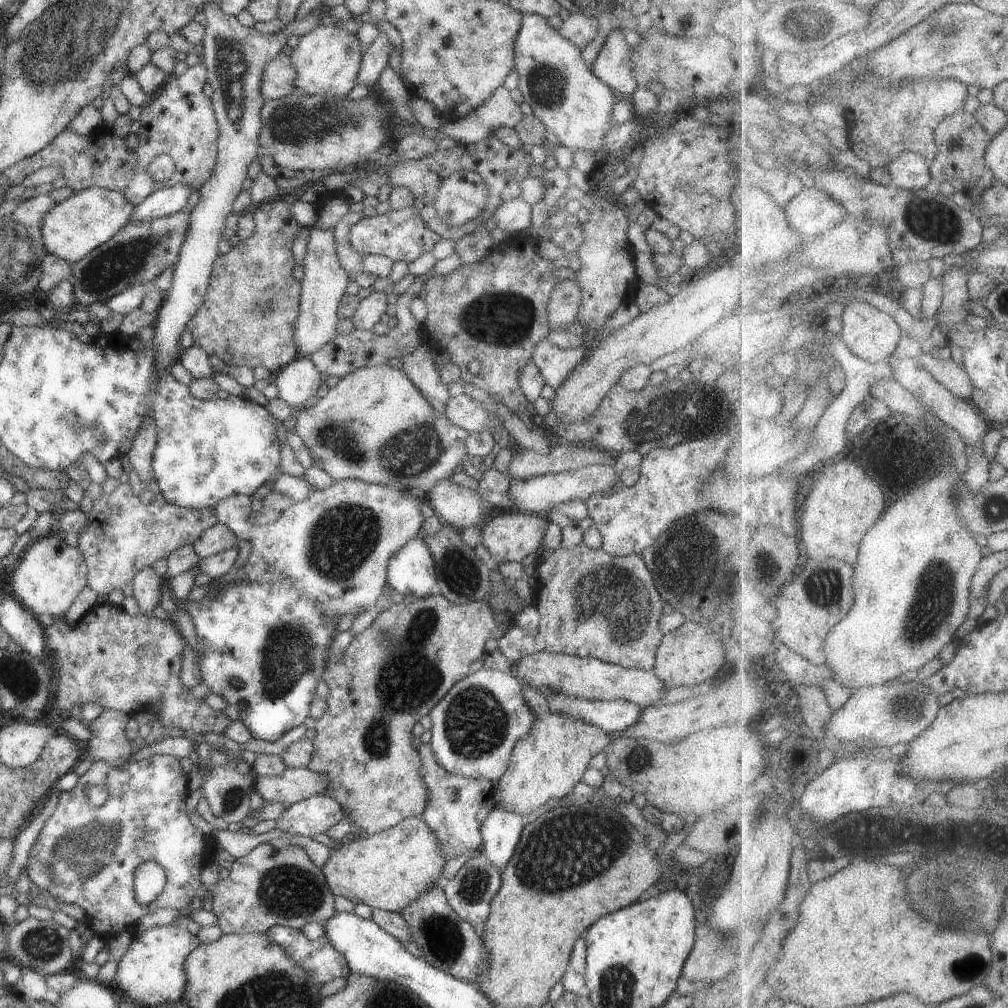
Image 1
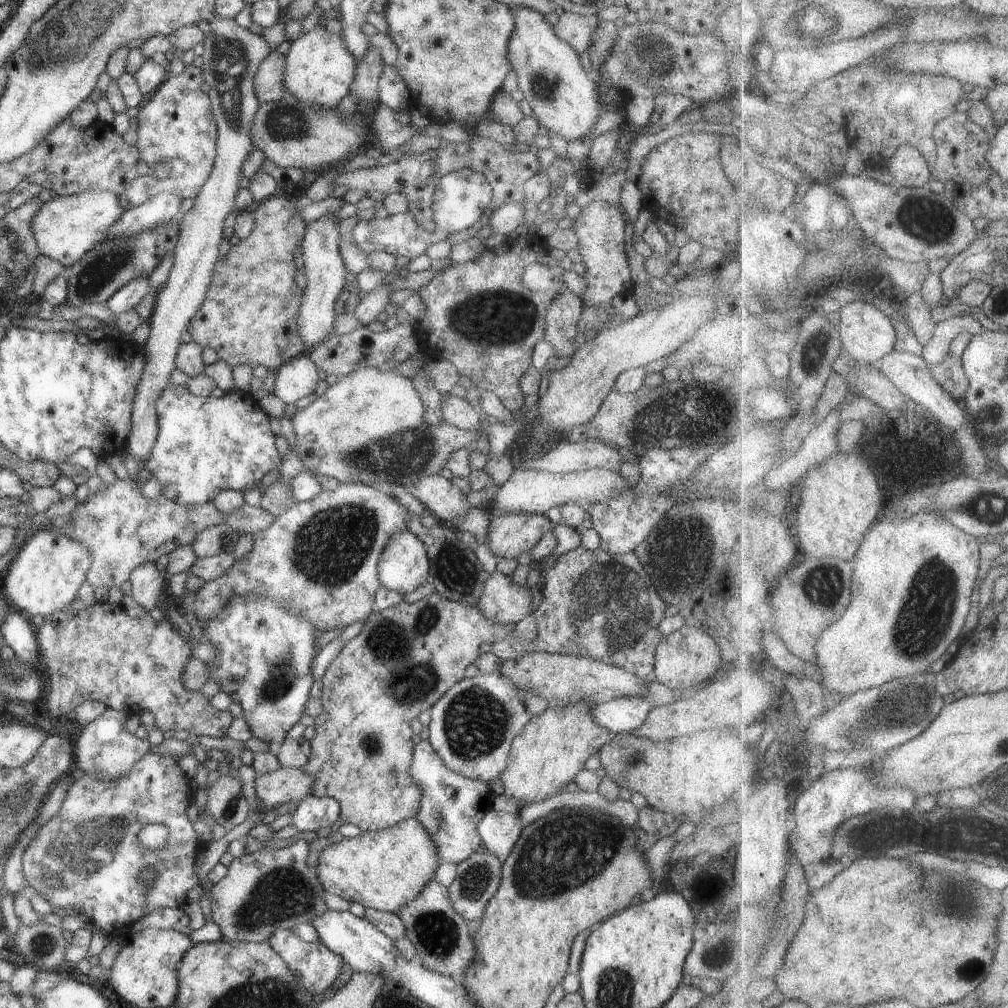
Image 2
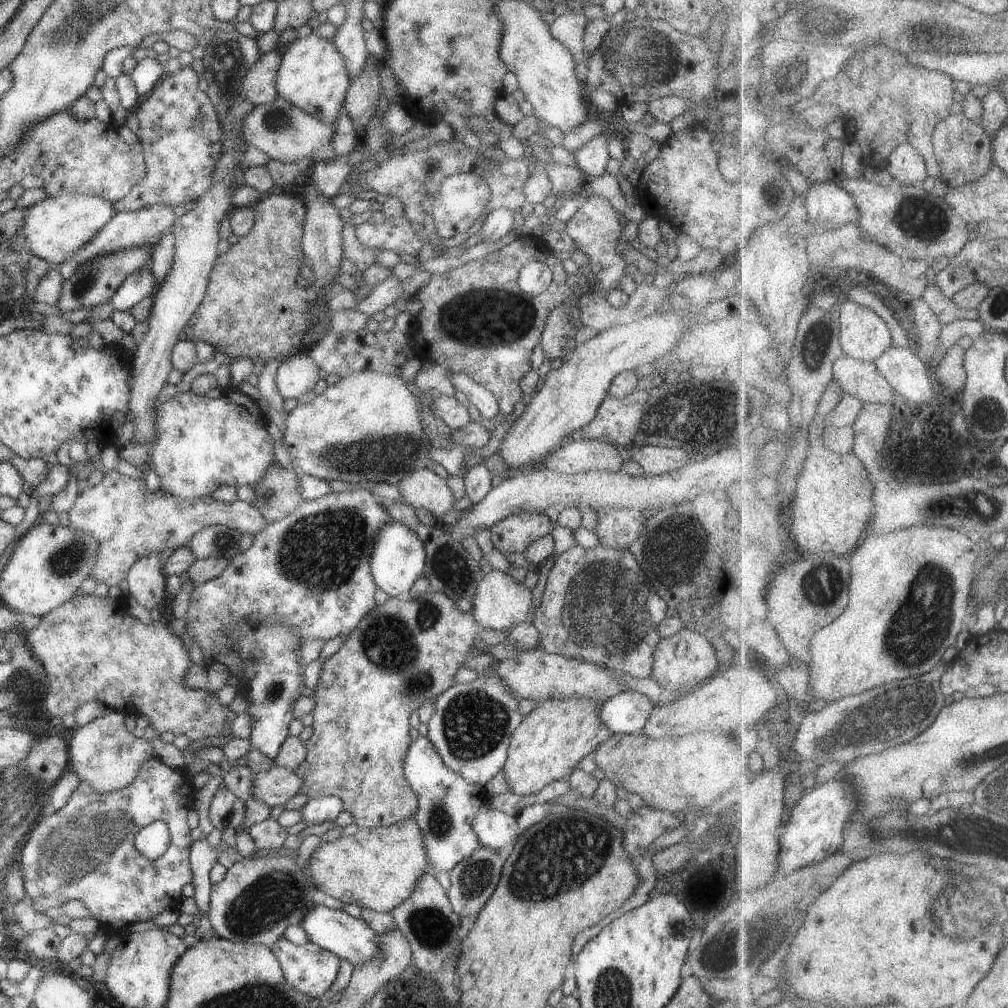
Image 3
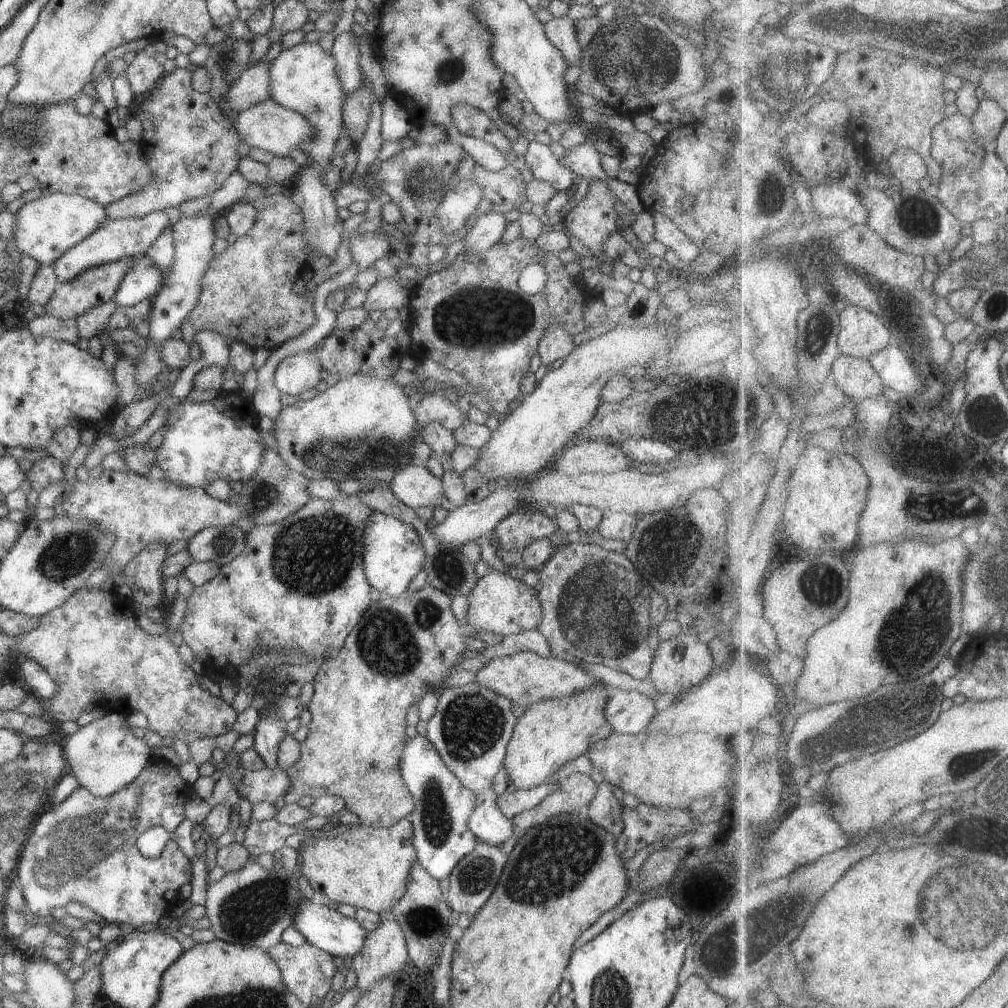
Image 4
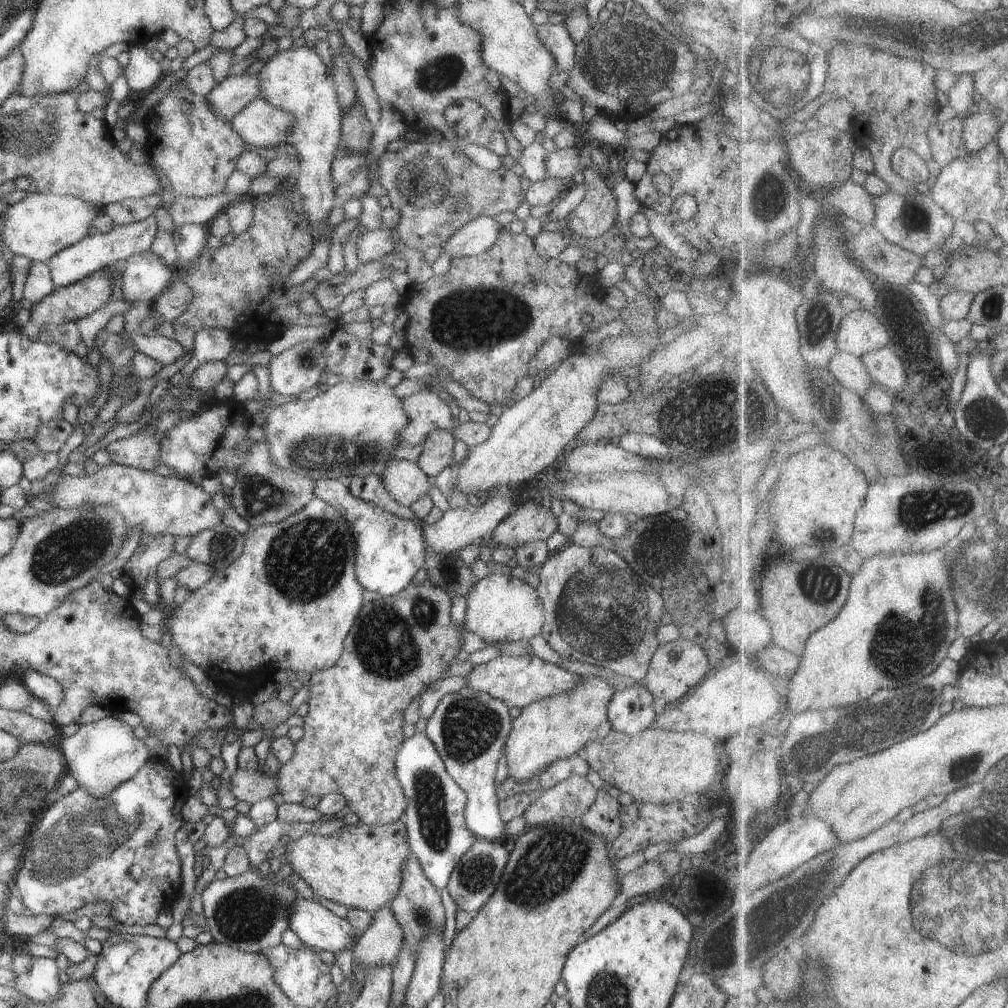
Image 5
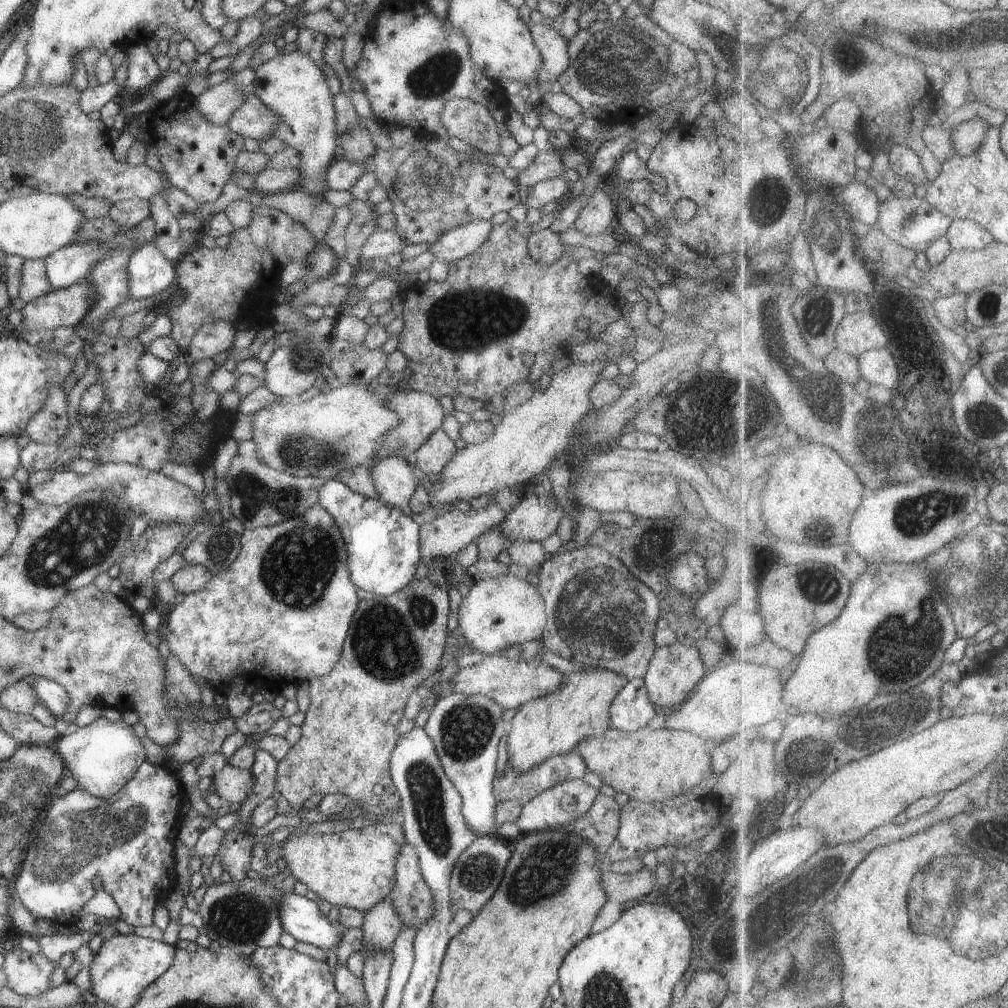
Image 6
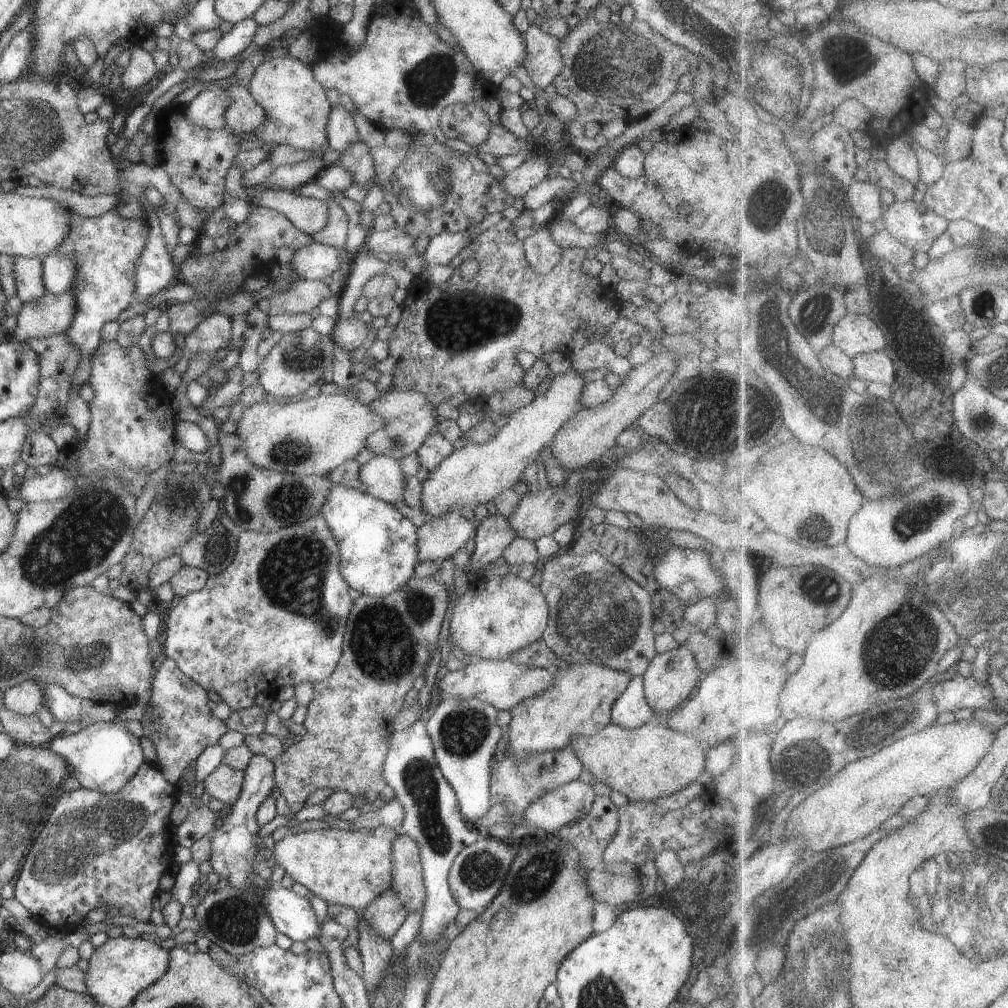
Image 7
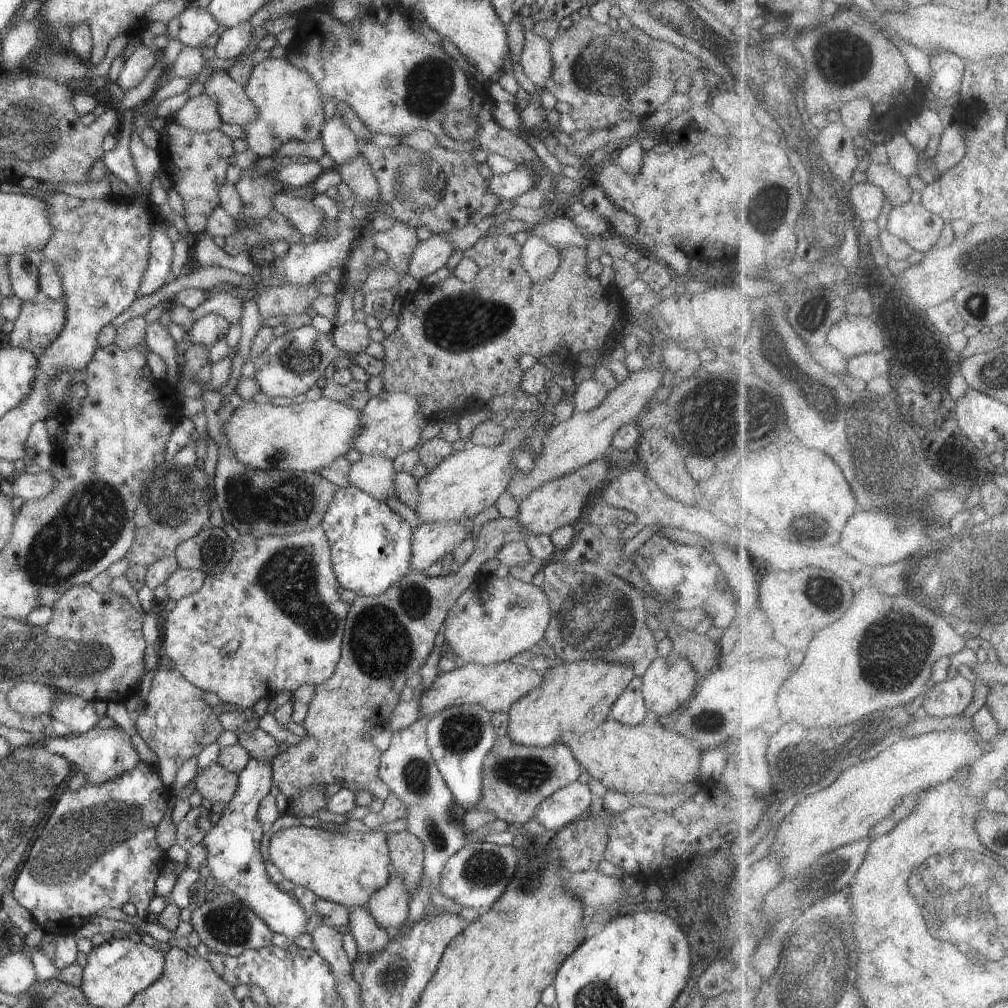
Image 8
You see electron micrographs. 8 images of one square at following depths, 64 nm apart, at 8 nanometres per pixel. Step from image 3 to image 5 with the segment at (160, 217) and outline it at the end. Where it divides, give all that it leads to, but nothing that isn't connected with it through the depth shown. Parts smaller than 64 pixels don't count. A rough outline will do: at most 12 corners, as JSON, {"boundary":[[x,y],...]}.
{"boundary":[[157,218],[86,235],[46,262],[65,287],[150,249]]}

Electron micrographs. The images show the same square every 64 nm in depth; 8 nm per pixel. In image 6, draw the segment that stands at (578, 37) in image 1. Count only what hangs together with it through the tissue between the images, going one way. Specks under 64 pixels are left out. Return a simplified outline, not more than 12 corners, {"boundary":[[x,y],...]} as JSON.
{"boundary":[[544,24],[528,26],[541,54],[537,80],[553,83],[568,68],[567,39]]}

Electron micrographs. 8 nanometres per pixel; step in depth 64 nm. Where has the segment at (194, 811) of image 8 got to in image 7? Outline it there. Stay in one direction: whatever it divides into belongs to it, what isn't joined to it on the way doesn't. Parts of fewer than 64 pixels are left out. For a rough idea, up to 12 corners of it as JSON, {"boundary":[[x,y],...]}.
{"boundary":[[193,807],[174,827],[174,844],[192,849],[212,834],[217,813]]}

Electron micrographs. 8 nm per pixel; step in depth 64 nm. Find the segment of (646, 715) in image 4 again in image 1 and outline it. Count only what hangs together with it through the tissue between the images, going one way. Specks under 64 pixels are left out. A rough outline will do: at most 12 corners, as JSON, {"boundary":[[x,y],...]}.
{"boundary":[[559,692],[551,712],[599,726],[611,736],[634,726],[635,702],[591,701]]}

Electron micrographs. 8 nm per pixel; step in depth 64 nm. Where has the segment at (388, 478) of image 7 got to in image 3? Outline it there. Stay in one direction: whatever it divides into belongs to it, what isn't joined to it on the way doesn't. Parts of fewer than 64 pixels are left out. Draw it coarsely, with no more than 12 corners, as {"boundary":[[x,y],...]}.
{"boundary":[[431,468],[409,472],[396,486],[413,509],[438,518],[456,498]]}

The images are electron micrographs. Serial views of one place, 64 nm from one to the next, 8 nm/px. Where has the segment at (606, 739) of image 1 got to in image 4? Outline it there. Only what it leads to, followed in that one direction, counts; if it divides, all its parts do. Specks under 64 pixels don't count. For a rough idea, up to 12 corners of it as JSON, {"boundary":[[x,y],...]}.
{"boundary":[[594,685],[527,707],[503,767],[544,784],[613,728],[613,690]]}

